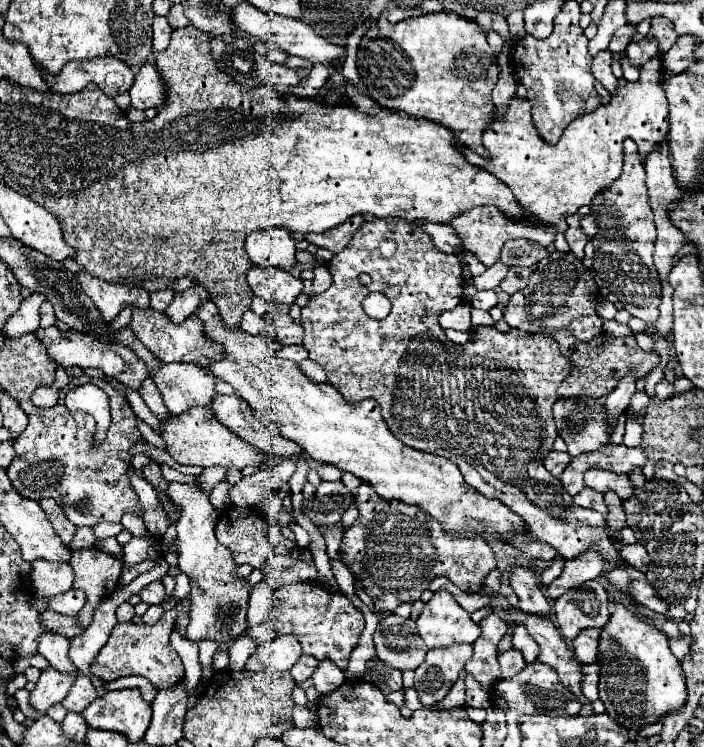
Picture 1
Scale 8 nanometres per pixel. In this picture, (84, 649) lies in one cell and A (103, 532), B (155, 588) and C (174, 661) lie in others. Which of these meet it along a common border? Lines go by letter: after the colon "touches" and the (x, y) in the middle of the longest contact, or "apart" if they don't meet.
A: apart
B: touches (148, 583)
C: touches (97, 653)

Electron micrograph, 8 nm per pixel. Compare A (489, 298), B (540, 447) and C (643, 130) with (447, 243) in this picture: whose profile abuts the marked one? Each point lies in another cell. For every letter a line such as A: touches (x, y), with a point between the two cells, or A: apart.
A: apart
B: touches (433, 243)
C: touches (456, 235)

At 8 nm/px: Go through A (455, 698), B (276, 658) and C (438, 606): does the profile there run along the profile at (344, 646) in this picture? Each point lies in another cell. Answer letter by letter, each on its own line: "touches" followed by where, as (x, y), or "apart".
A: apart
B: touches (296, 637)
C: apart

